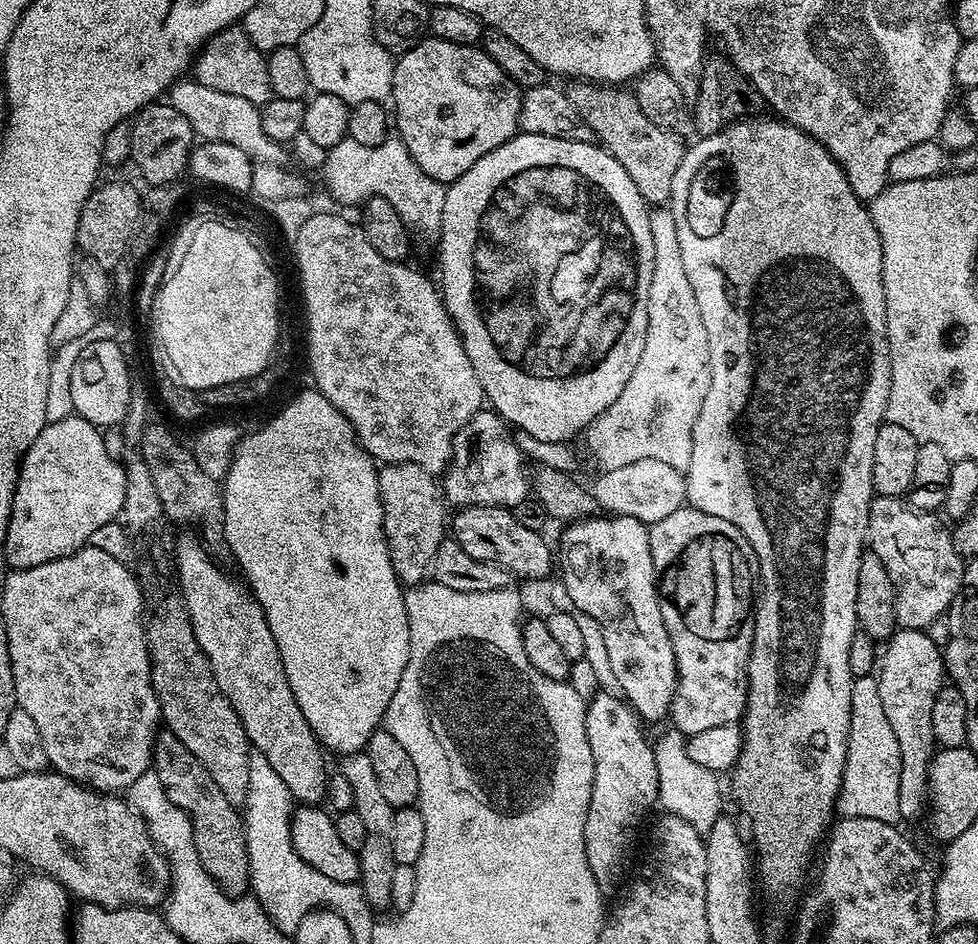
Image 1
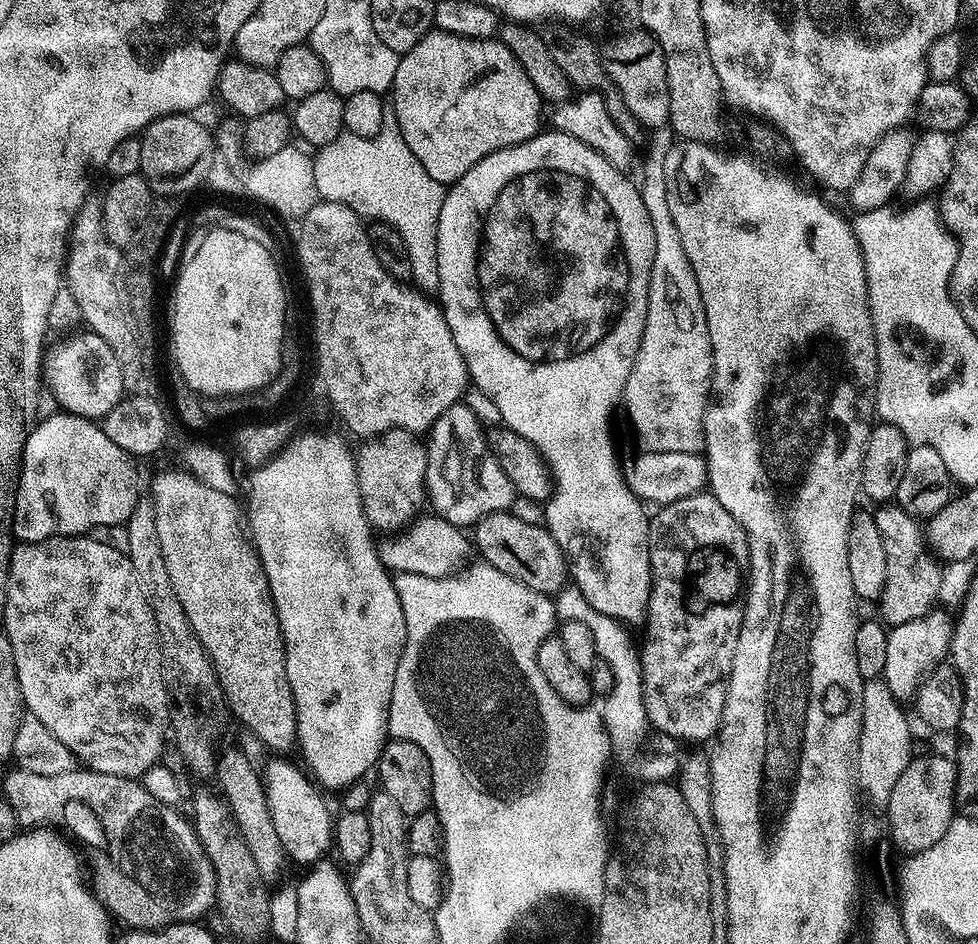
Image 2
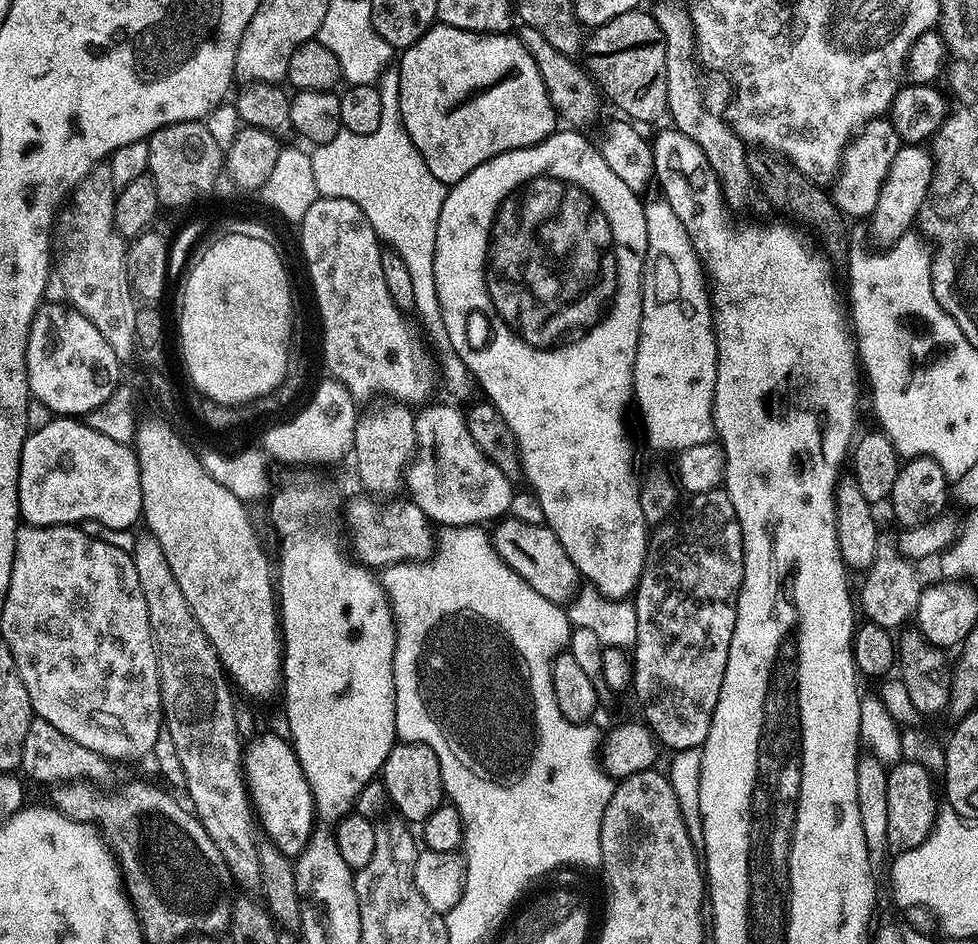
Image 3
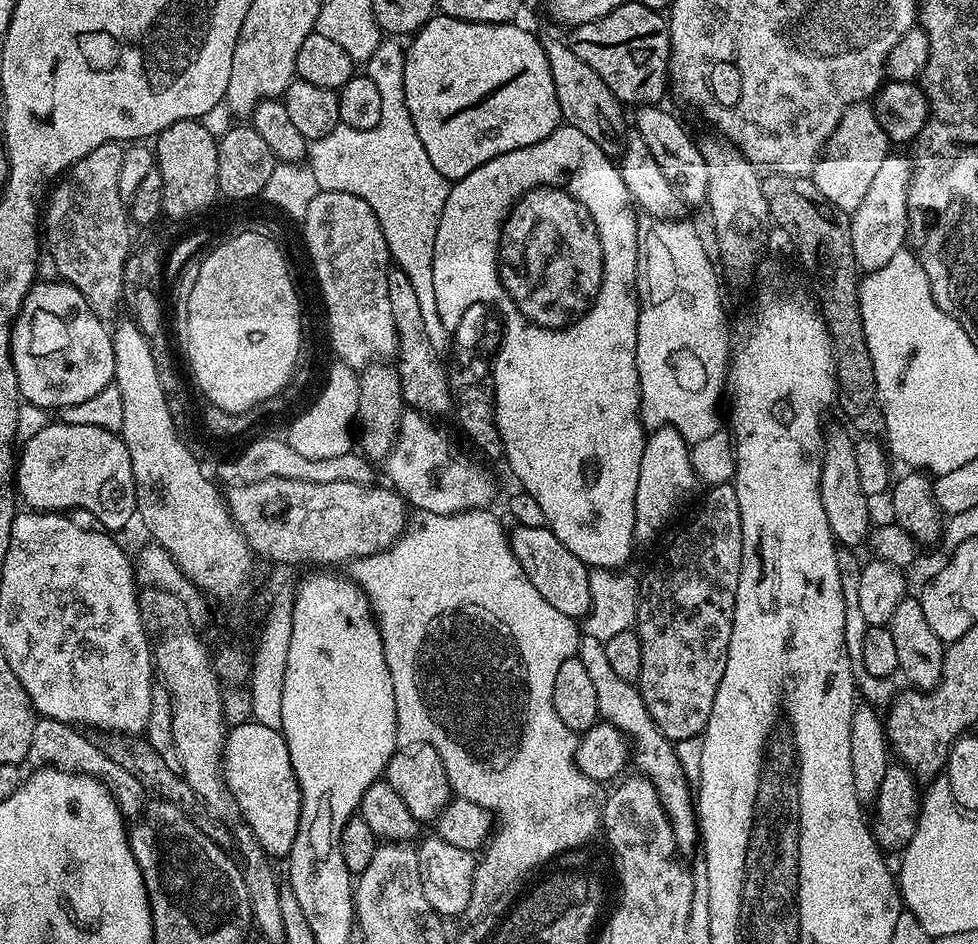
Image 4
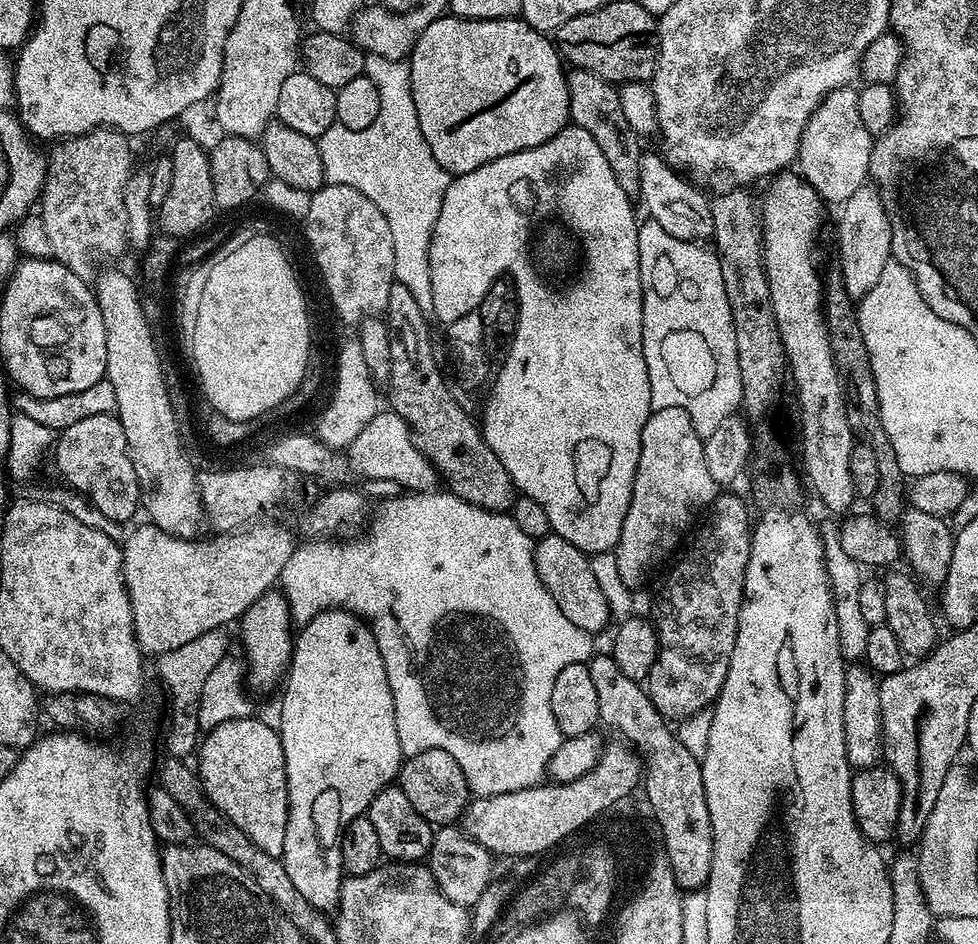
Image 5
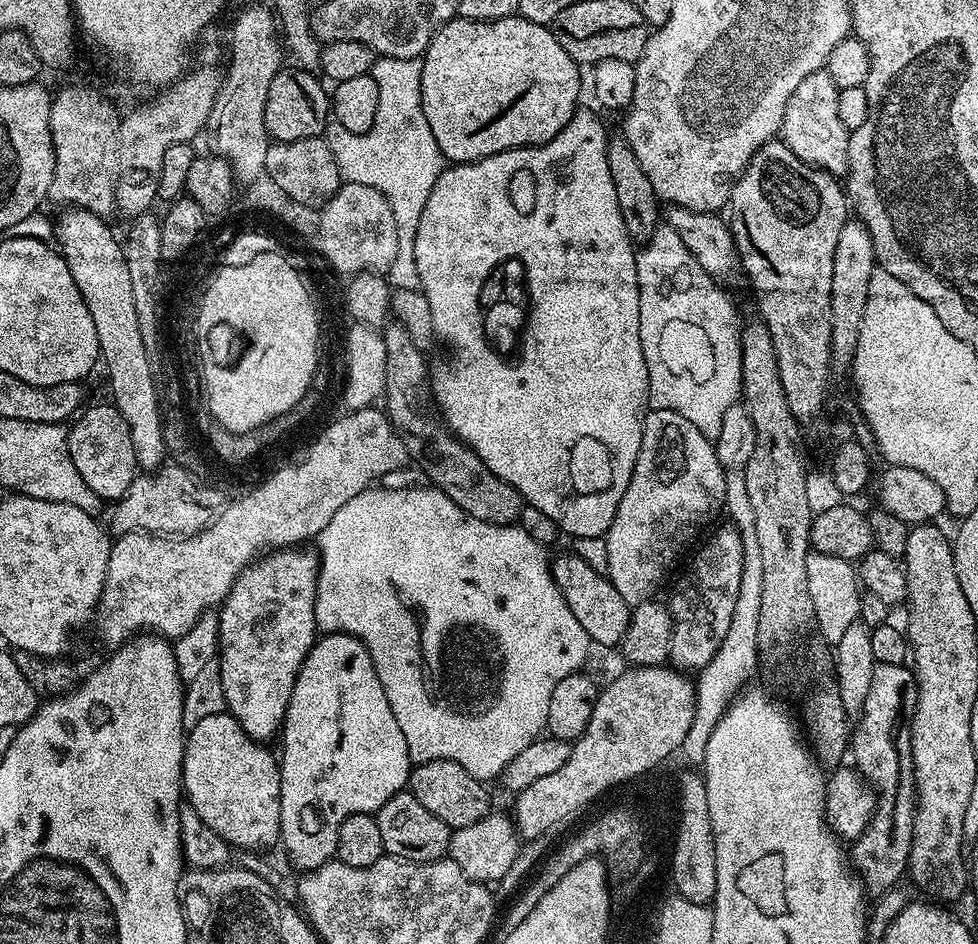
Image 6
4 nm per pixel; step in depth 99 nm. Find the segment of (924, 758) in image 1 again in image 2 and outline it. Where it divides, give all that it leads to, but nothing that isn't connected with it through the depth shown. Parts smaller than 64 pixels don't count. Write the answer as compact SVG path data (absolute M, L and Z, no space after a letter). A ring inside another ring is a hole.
M933 610L914 622L902 622L895 625L888 633L886 642L886 670L883 680L890 686L890 694L900 702L911 701L920 689L920 682L945 659L950 648L953 621L948 620L949 613L944 610Z

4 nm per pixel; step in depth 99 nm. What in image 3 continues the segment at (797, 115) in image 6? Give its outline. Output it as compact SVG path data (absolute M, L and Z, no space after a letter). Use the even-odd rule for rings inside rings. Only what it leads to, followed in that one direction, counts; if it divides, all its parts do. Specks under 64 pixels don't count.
M877 118L865 125L844 153L844 162L830 195L845 217L871 217L878 206L878 196L890 174L890 166L900 152L902 141L898 130L894 130L891 119Z

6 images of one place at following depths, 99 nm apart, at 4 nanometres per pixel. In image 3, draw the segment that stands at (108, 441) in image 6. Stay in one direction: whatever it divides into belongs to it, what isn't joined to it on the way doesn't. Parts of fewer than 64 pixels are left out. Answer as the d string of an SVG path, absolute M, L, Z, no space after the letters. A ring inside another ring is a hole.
M53 418L46 426L29 431L26 442L22 446L20 459L20 477L18 478L18 498L20 499L20 519L25 525L33 528L49 528L55 524L83 525L85 520L102 522L102 526L115 528L132 528L135 520L141 519L144 507L142 506L142 482L140 481L140 464L136 460L136 453L129 445L114 442L114 438L106 438L106 434L98 434L83 419L80 418Z

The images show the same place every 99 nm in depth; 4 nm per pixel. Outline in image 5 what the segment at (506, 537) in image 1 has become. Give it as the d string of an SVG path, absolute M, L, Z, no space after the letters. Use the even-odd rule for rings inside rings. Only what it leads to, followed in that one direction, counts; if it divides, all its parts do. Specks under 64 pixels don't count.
M551 532L537 541L533 556L538 576L562 614L570 618L574 626L593 634L599 634L607 626L608 620L610 621L610 613L606 597L601 587L598 586L597 579L594 578L591 562L586 553L578 550L578 546L574 546L560 535Z

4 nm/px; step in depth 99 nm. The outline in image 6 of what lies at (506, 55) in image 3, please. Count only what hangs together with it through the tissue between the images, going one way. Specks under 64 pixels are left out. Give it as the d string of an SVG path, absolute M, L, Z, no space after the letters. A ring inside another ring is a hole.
M519 14L501 20L450 21L434 34L420 65L422 110L438 150L452 164L470 164L511 148L544 144L564 129L578 107L581 65L558 46L551 27L530 22Z

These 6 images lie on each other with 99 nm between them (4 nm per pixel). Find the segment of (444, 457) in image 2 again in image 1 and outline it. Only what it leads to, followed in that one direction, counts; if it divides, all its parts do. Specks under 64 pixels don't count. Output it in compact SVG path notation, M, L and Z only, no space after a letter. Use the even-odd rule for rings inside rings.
M494 410L476 412L452 440L452 460L442 473L445 501L449 505L456 504L457 509L512 509L530 496L530 472L524 469L524 464L526 457L512 440L512 432L505 420Z

